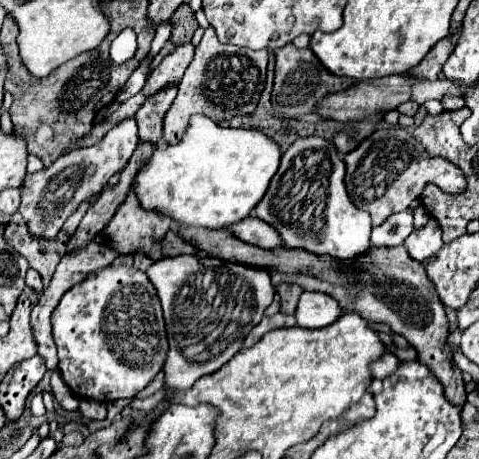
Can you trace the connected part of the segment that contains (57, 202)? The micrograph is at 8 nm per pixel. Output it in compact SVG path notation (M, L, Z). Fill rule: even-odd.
M135 117L125 119L123 123L115 125L97 145L93 147L81 147L65 153L59 157L49 169L31 173L25 177L21 185L21 207L19 213L23 215L25 223L29 225L29 233L33 237L43 239L55 239L63 223L69 215L73 215L83 199L87 199L93 193L99 193L107 179L129 163L135 147L139 143ZM39 205L45 205L47 211L39 211Z

